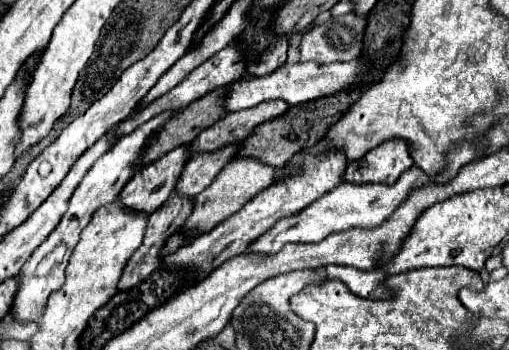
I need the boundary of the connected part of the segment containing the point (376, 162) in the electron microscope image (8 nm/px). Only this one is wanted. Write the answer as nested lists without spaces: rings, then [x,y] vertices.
[[[402,139],[384,141],[370,153],[366,153],[360,161],[354,161],[344,171],[344,181],[352,181],[354,185],[368,185],[368,183],[384,183],[392,185],[400,177],[400,173],[408,171],[414,165],[410,157],[408,143]]]

